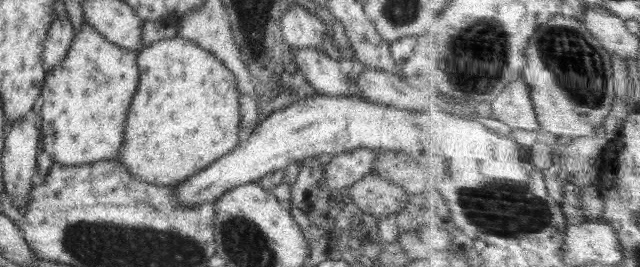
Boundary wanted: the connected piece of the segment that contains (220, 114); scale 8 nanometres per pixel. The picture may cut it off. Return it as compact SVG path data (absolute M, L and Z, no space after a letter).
M185 38L162 39L137 53L140 85L131 97L125 121L124 143L116 158L134 179L172 186L207 168L238 145L240 104L236 78L216 56Z

